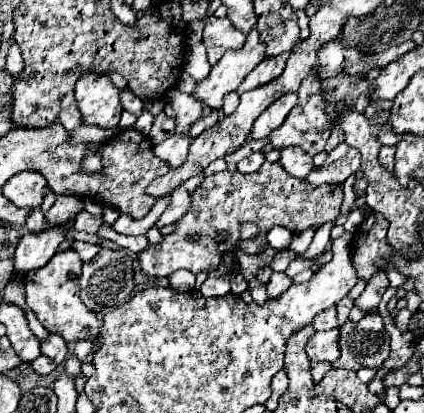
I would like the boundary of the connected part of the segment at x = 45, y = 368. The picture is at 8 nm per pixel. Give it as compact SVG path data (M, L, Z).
M40 355L40 357L38 357L36 361L32 361L30 365L32 365L34 373L38 373L38 375L50 375L50 373L56 369L56 363L54 363L52 359L48 359L46 355Z

